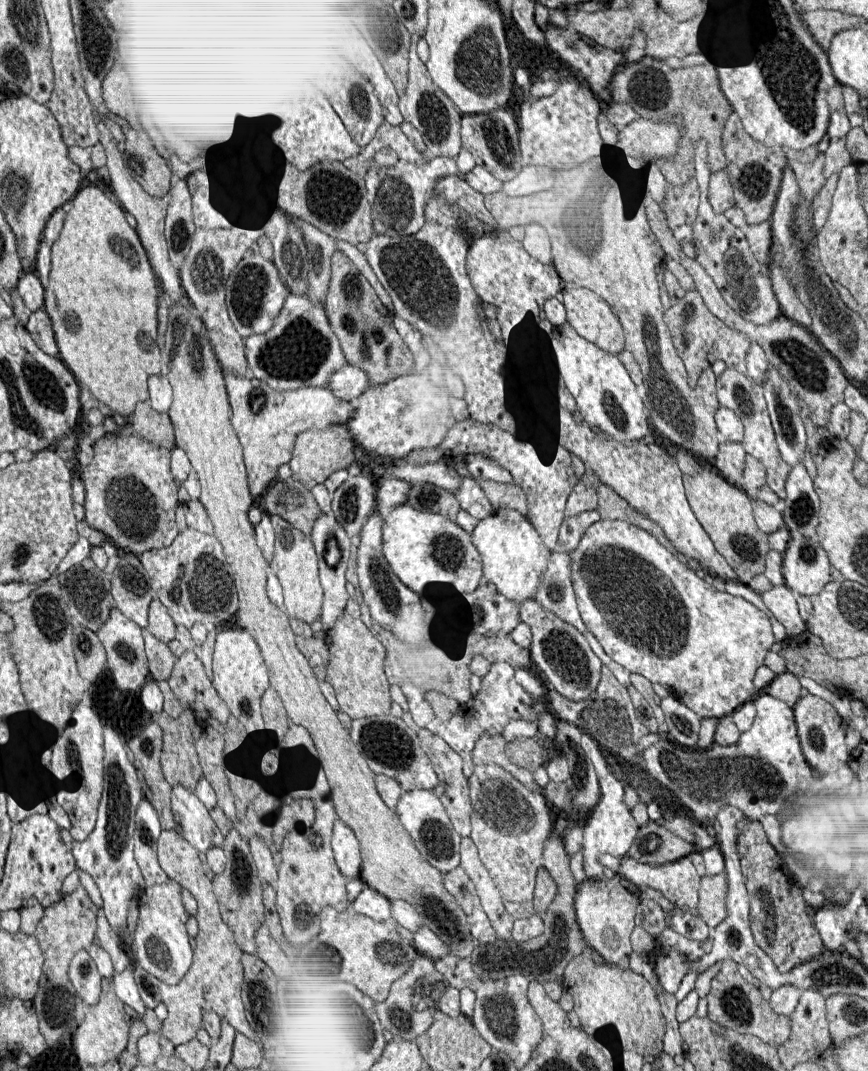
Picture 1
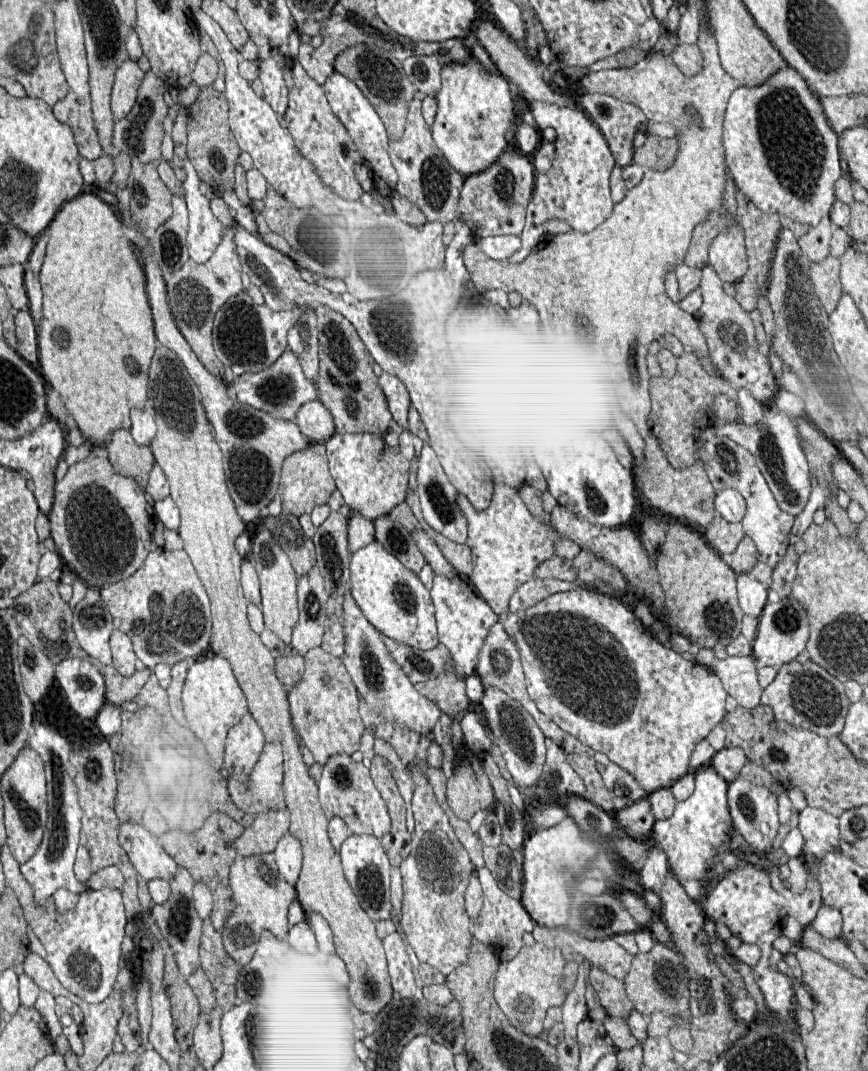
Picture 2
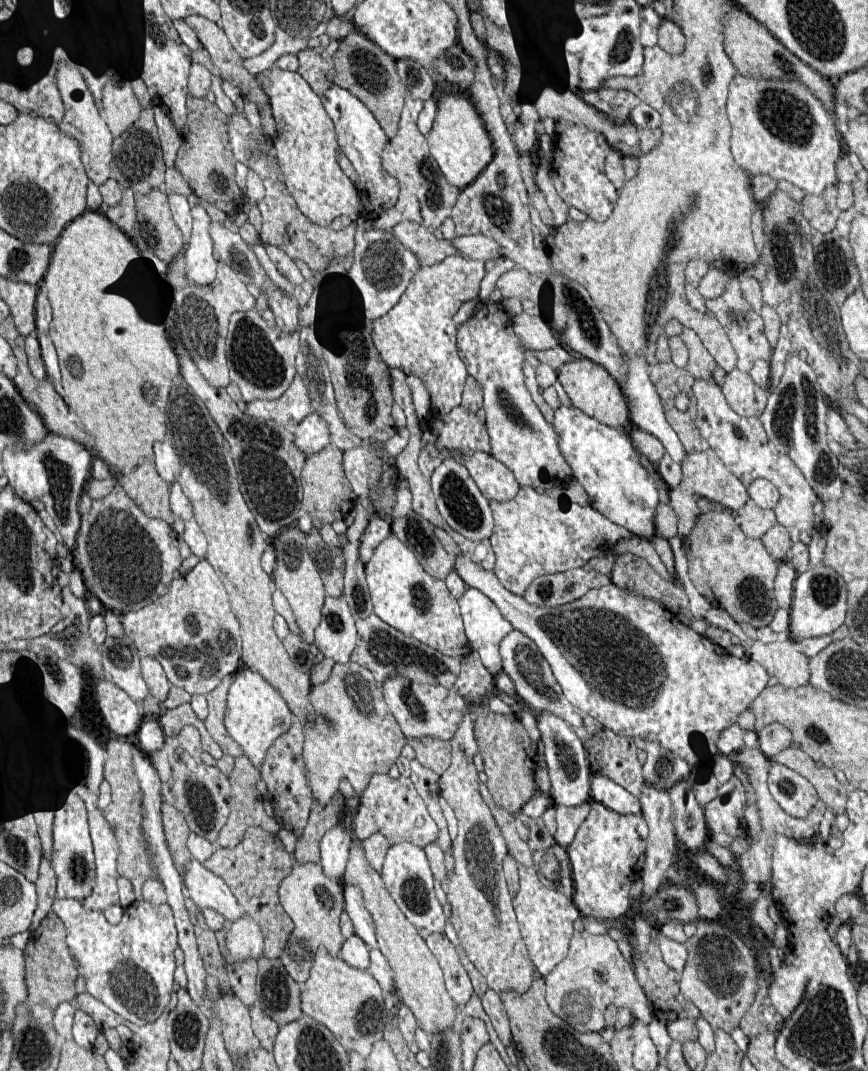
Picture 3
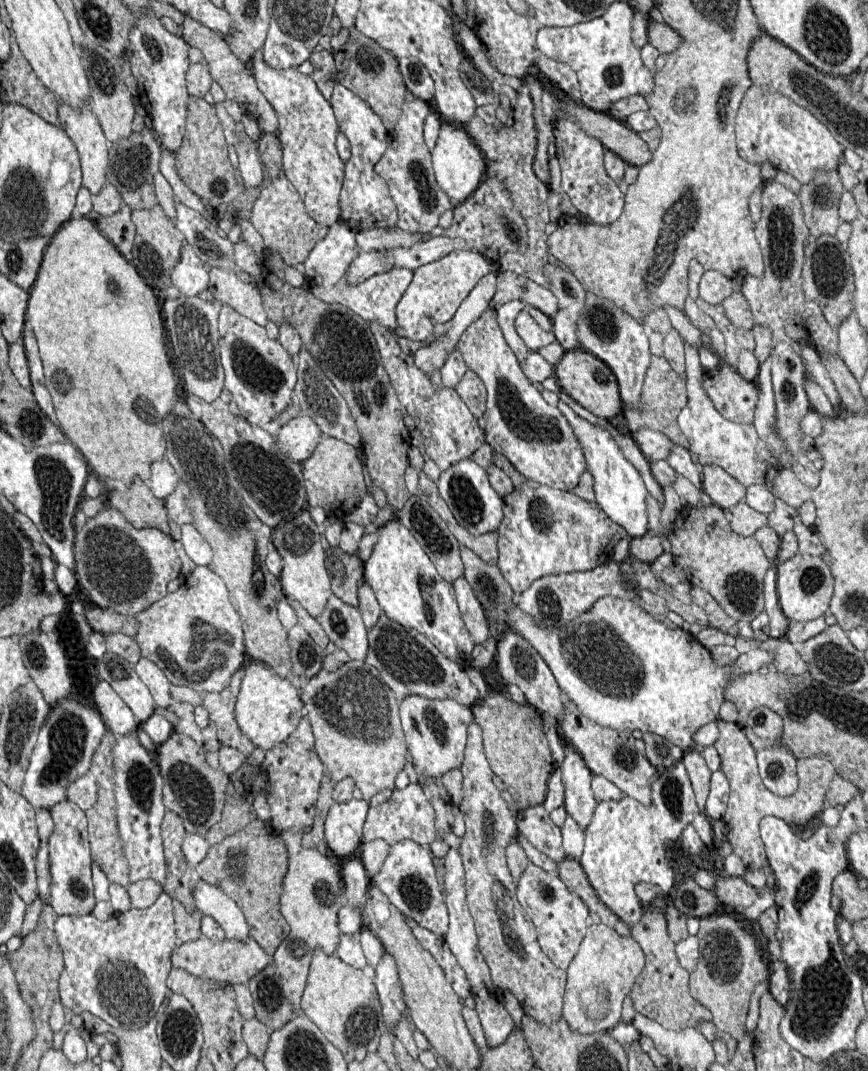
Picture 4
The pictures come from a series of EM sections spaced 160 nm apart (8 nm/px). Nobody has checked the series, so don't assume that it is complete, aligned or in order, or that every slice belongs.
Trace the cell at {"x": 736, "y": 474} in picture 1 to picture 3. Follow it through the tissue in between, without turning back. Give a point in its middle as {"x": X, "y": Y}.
{"x": 753, "y": 521}

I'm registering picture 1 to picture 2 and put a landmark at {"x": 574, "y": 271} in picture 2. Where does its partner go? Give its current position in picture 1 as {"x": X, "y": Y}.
{"x": 572, "y": 207}

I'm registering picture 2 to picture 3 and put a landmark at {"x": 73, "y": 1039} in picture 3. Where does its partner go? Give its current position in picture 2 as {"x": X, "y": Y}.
{"x": 14, "y": 1009}

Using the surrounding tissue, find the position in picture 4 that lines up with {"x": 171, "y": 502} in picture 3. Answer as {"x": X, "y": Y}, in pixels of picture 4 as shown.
{"x": 171, "y": 509}

